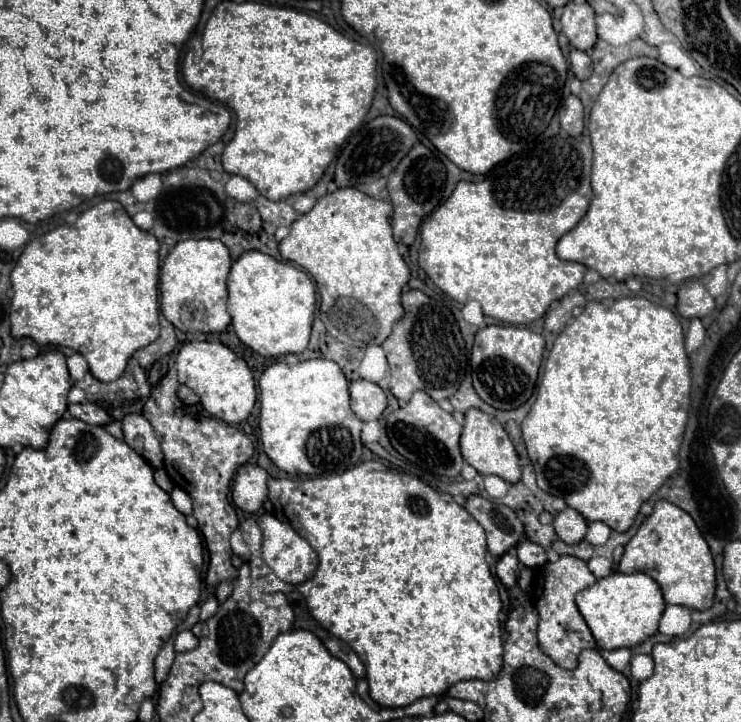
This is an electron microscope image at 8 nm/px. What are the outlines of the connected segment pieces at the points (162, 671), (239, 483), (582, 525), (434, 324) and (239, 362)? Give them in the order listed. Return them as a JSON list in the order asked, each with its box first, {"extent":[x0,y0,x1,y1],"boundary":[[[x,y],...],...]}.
[{"extent":[155,637,175,683],"boundary":[[[171,637],[169,641],[161,647],[161,651],[159,651],[157,659],[155,659],[155,669],[157,669],[155,677],[157,677],[159,683],[169,675],[169,667],[173,665],[173,659],[175,659],[175,647],[173,647],[173,641],[174,637]]]},{"extent":[231,463,269,514],"boundary":[[[245,463],[237,469],[231,485],[231,501],[235,507],[254,514],[262,509],[268,495],[269,475],[259,465]]]},{"extent":[553,507,587,543],"boundary":[[[571,507],[559,511],[553,525],[555,525],[557,537],[565,543],[579,543],[587,533],[587,521]]]},{"extent":[385,289,467,401],"boundary":[[[405,289],[401,303],[405,315],[393,323],[391,335],[385,339],[385,353],[391,367],[389,391],[405,401],[417,389],[425,391],[435,401],[449,399],[459,389],[467,365],[467,349],[457,321],[445,305],[419,289]]]},{"extent":[175,336,257,425],"boundary":[[[213,336],[206,341],[183,343],[177,352],[175,369],[179,383],[191,387],[201,397],[201,405],[211,417],[229,425],[249,417],[257,399],[256,382],[247,363],[233,349]]]}]

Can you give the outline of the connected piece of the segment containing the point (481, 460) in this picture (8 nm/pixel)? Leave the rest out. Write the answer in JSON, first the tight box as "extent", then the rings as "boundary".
{"extent":[461,407,521,483],"boundary":[[[473,407],[465,413],[465,423],[463,423],[463,433],[461,433],[461,455],[481,475],[499,475],[501,479],[505,479],[509,483],[517,483],[521,479],[519,457],[513,449],[511,439],[505,433],[503,425],[493,415],[485,413],[481,409]]]}

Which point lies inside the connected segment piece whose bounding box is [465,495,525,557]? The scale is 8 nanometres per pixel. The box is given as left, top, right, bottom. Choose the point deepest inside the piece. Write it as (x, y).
(503, 529)

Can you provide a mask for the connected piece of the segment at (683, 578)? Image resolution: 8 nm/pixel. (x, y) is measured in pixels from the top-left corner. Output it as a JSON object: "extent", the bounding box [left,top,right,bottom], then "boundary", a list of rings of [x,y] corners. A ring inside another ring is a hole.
{"extent":[617,501,716,611],"boundary":[[[657,501],[653,515],[647,517],[637,535],[625,545],[625,551],[617,563],[617,573],[635,571],[649,575],[659,585],[663,599],[669,605],[683,605],[698,611],[707,610],[713,605],[716,573],[709,547],[695,521],[669,501]]]}

